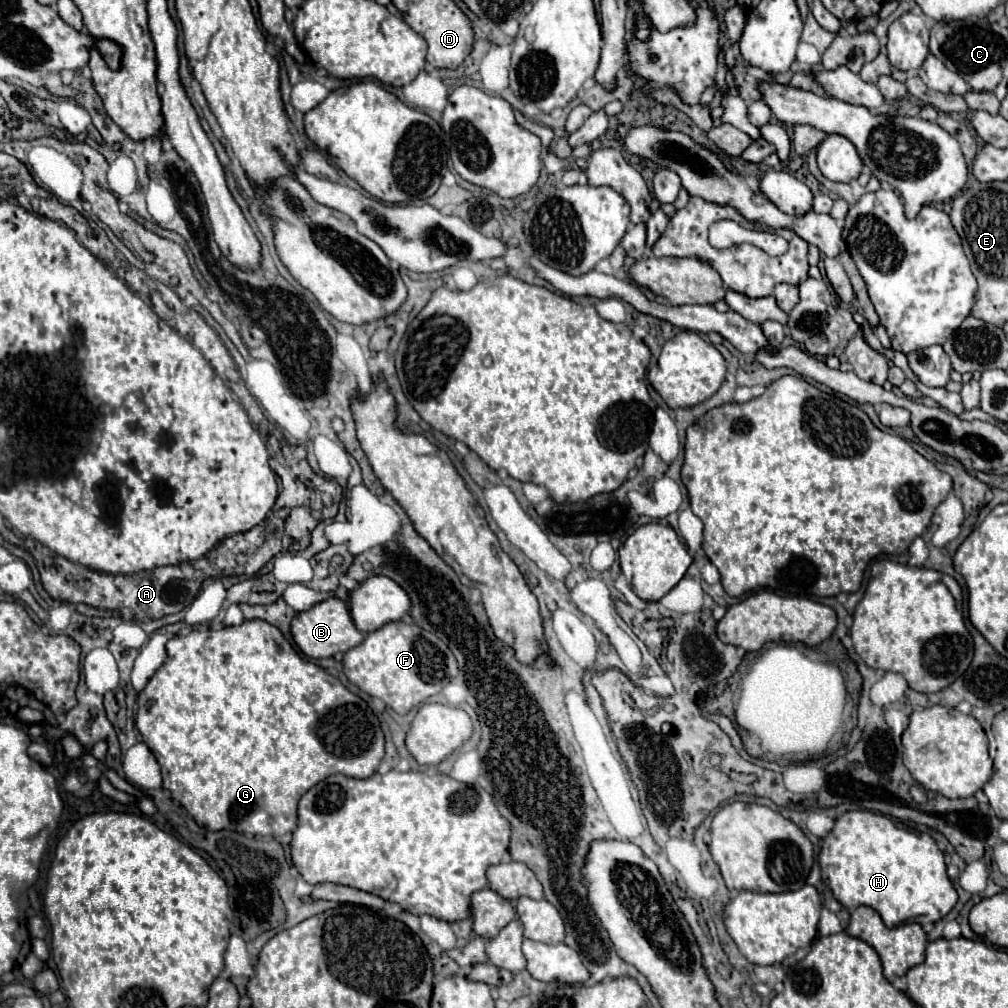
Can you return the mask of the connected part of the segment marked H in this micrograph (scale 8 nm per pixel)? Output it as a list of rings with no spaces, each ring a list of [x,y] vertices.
[[[852,810],[838,818],[830,834],[822,840],[818,862],[822,868],[822,878],[828,882],[834,898],[842,906],[846,906],[848,910],[854,910],[858,906],[870,906],[882,916],[886,926],[898,926],[920,916],[922,922],[942,920],[958,902],[958,894],[946,876],[944,854],[938,850],[932,836],[924,832],[900,830],[890,818],[876,812]]]

